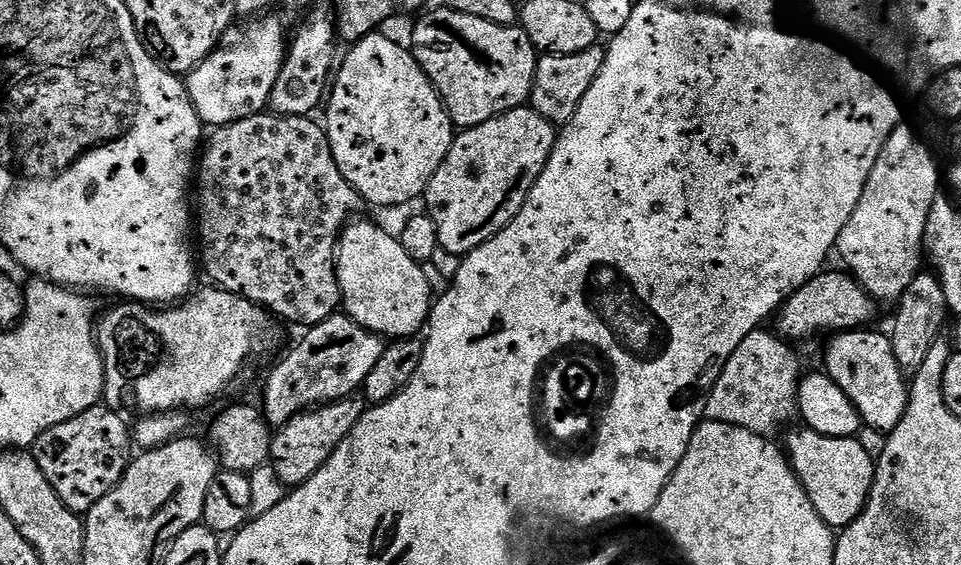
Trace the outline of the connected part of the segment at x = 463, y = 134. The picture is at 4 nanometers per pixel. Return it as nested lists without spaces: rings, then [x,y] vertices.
[[[525,106],[504,112],[473,128],[463,129],[453,139],[442,166],[438,166],[434,178],[430,178],[428,191],[422,197],[423,203],[428,203],[427,215],[431,216],[434,226],[438,226],[438,242],[445,253],[448,251],[455,258],[467,256],[494,238],[494,234],[501,232],[516,217],[534,182],[542,174],[556,144],[557,135],[557,125],[546,122],[542,114]]]

